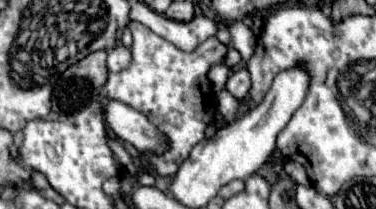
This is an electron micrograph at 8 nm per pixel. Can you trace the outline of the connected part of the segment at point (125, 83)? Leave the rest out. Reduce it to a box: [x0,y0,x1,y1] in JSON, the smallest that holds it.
[105,22,227,176]

